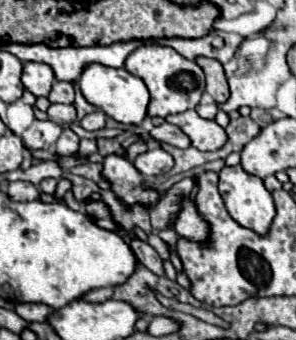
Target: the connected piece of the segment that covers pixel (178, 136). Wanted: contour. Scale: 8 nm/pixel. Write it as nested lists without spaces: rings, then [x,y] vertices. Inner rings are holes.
[[[163,122],[161,126],[153,128],[153,130],[151,130],[151,136],[153,136],[155,140],[167,142],[167,144],[171,144],[171,146],[175,146],[175,148],[189,148],[189,146],[191,146],[191,138],[189,138],[181,128],[177,128],[177,126],[169,124],[169,122]]]

